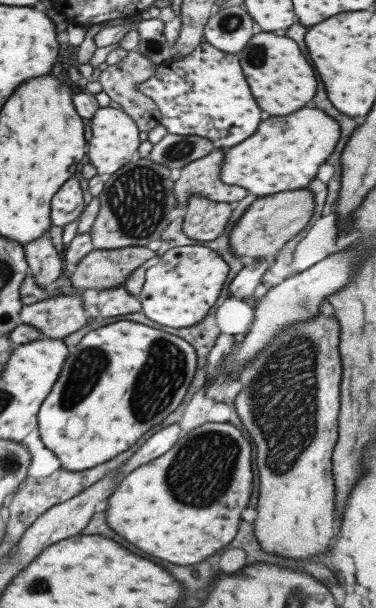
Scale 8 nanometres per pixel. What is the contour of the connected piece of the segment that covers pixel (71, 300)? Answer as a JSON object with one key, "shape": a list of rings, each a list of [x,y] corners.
{"shape":[[[75,293],[23,305],[19,311],[20,319],[38,328],[45,337],[64,339],[83,328],[90,319],[83,306],[83,298]]]}

